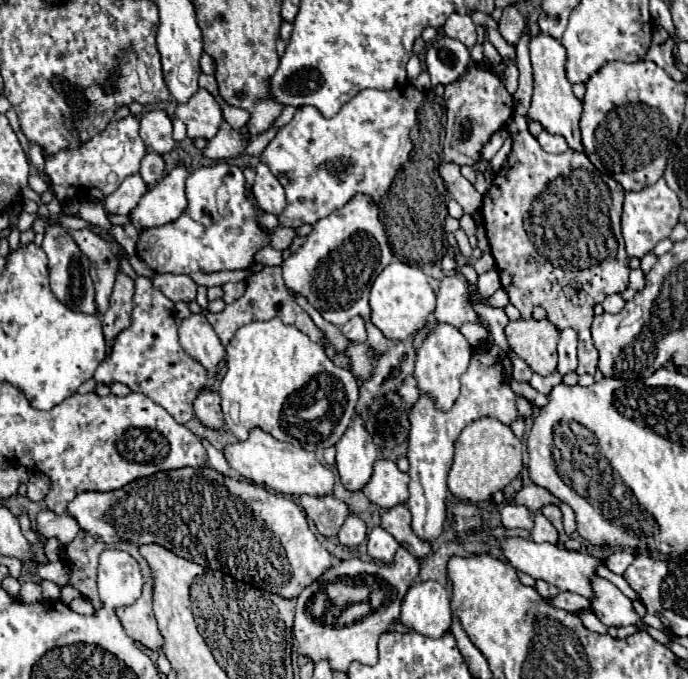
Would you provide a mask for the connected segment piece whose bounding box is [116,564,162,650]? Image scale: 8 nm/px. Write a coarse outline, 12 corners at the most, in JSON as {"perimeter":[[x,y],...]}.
{"perimeter":[[152,570],[142,596],[116,608],[126,634],[150,650],[162,648],[152,614]]}

